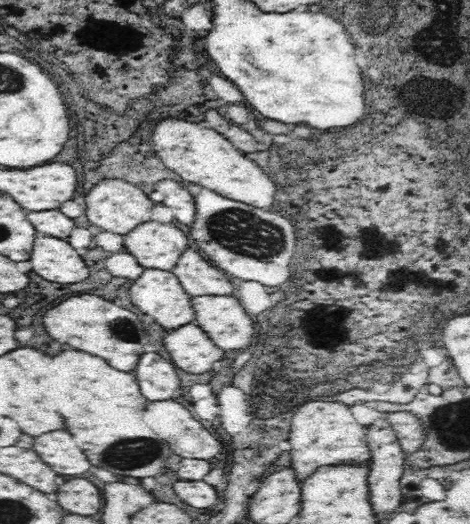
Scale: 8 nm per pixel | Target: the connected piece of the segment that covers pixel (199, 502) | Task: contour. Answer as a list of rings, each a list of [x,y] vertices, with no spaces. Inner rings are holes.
[[[178,480],[174,484],[174,492],[180,500],[190,504],[192,508],[220,508],[222,506],[222,496],[214,486],[204,484],[202,480]]]

